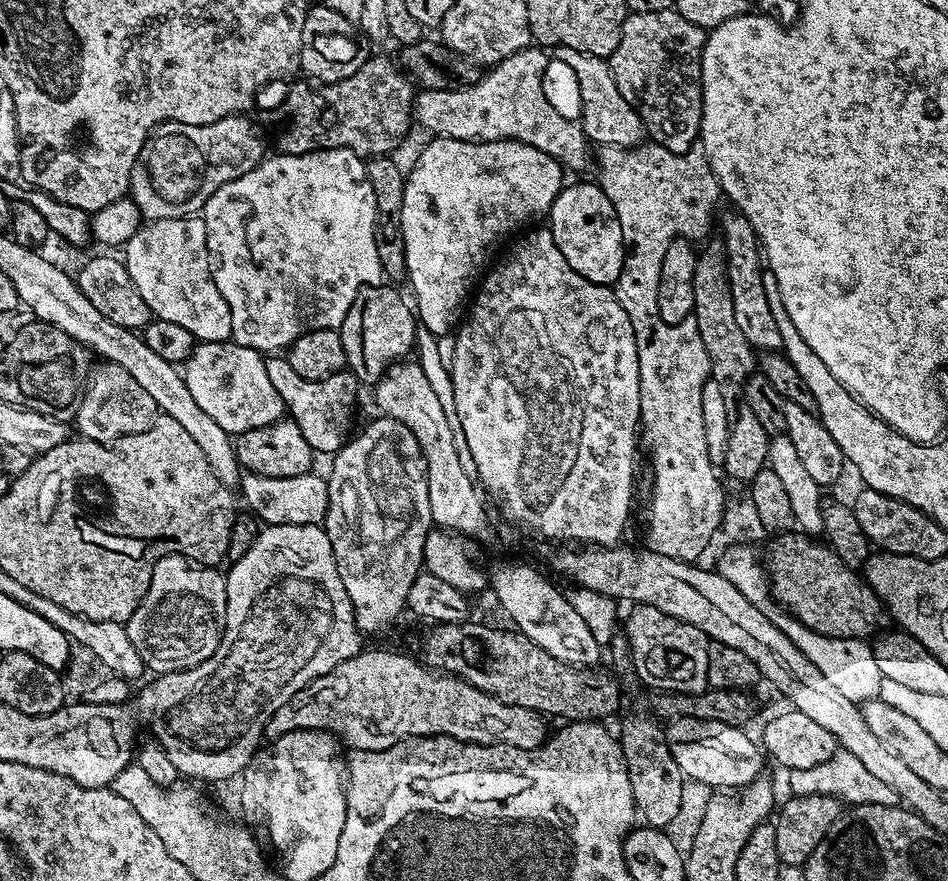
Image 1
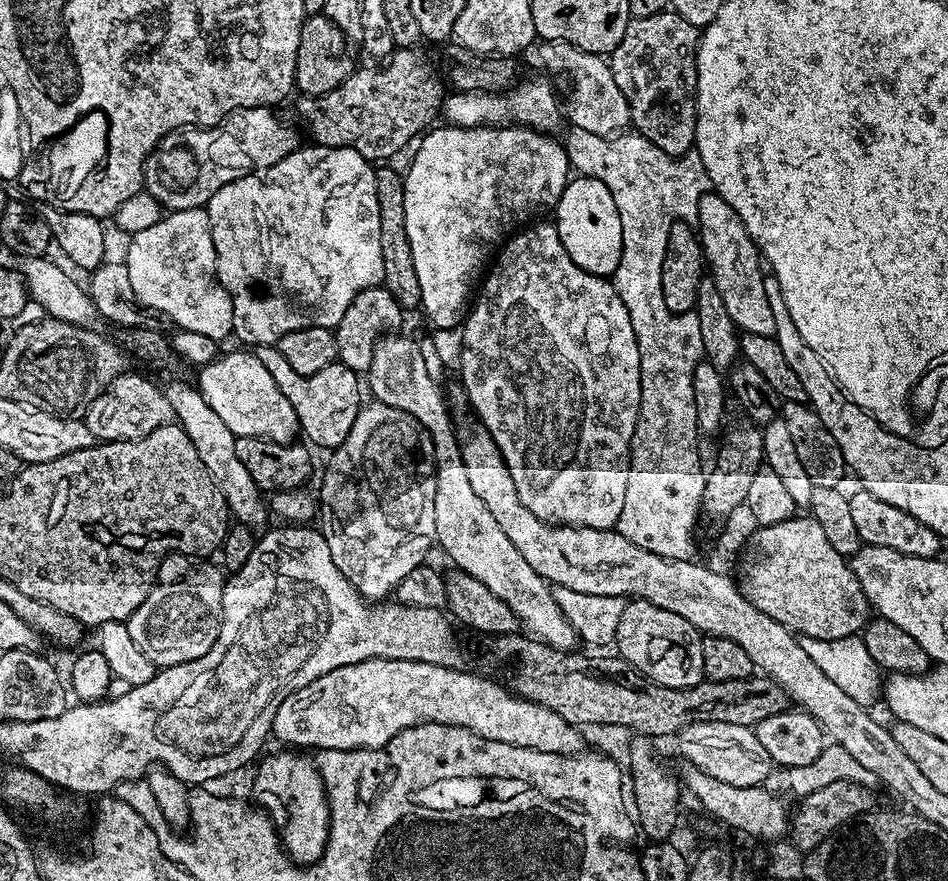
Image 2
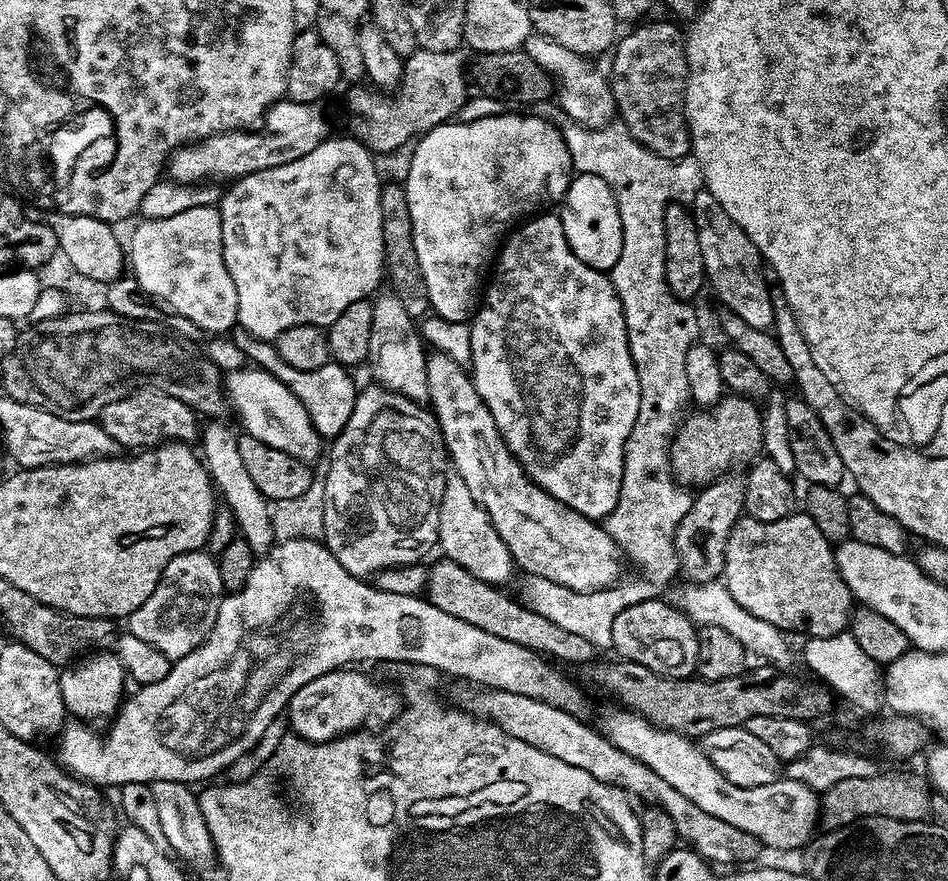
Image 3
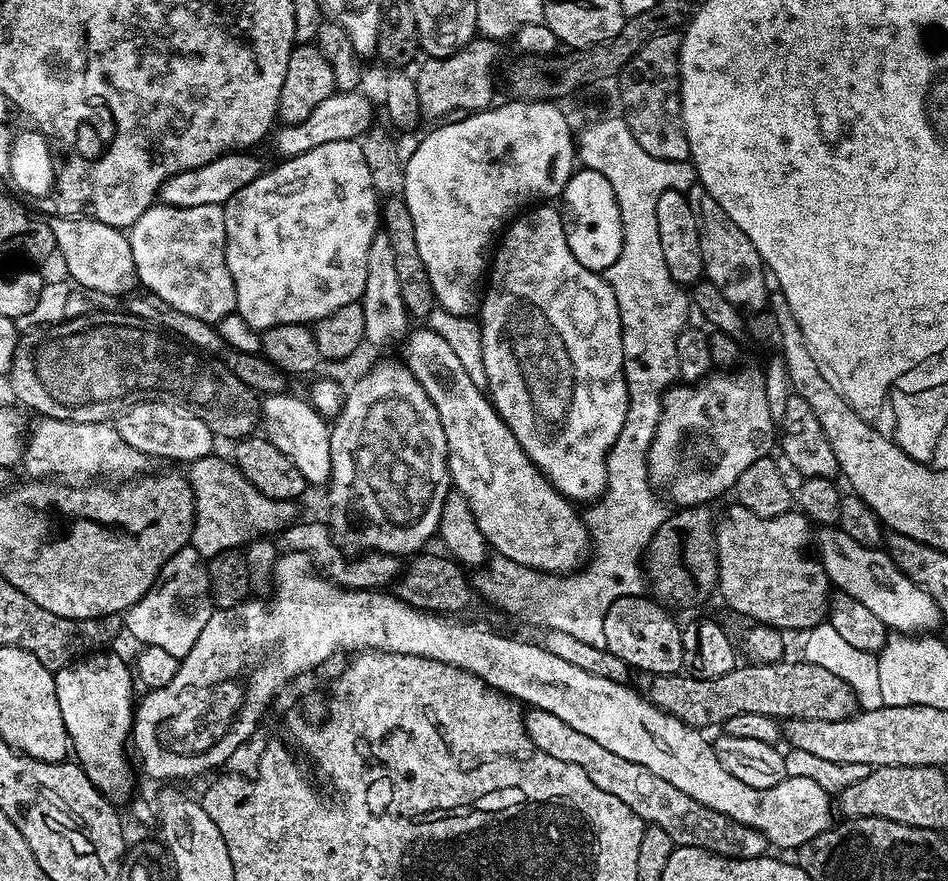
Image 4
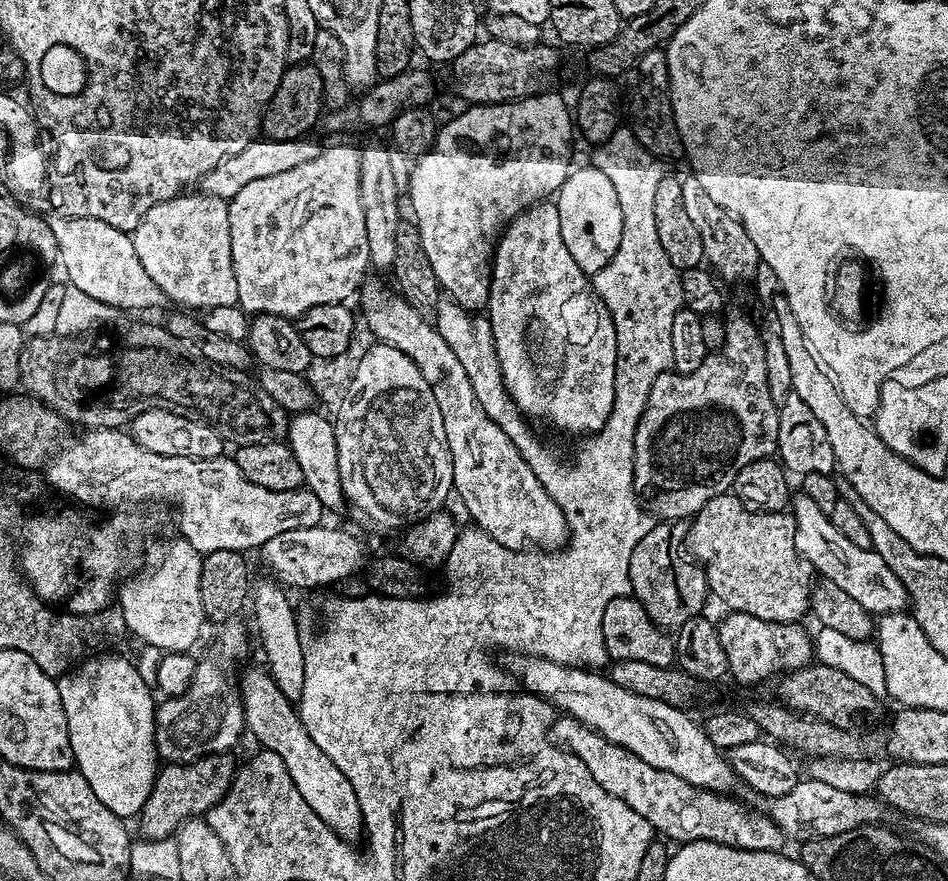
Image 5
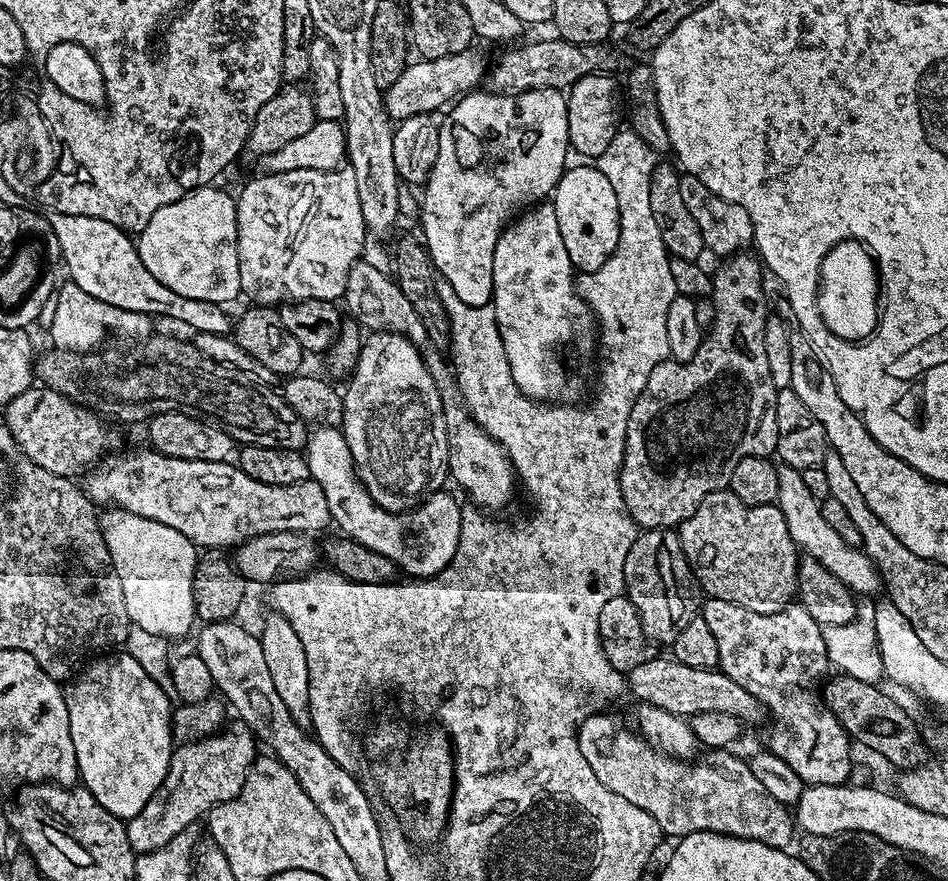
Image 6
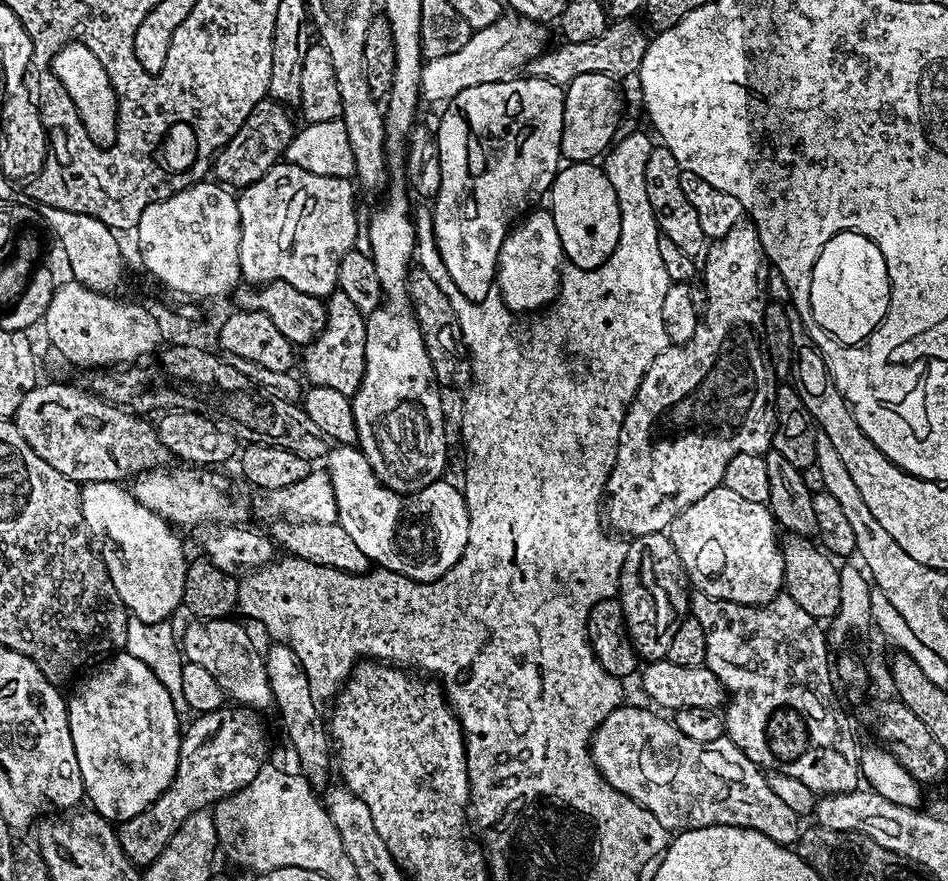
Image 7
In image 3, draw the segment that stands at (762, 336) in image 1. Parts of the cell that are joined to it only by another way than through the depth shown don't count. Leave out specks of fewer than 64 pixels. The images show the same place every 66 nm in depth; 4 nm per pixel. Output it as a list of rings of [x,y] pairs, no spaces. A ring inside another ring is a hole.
[[[701,190],[690,205],[694,222],[698,226],[698,243],[702,245],[702,262],[704,274],[710,288],[716,291],[716,296],[723,307],[734,310],[742,322],[755,328],[765,330],[774,325],[774,307],[771,306],[770,284],[764,281],[766,264],[760,252],[750,242],[746,230],[722,210],[722,205],[714,194]]]

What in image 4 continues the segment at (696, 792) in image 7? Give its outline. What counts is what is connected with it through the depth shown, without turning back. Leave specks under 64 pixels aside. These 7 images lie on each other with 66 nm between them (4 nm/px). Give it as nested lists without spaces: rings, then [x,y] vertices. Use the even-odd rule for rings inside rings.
[[[537,708],[531,709],[524,717],[524,729],[538,750],[550,754],[550,758],[558,758],[562,762],[578,765],[598,786],[598,790],[606,790],[606,794],[614,794],[618,802],[626,802],[634,814],[638,814],[645,825],[653,824],[666,834],[670,834],[673,845],[681,848],[704,848],[719,856],[729,856],[735,860],[758,858],[769,851],[770,845],[764,835],[742,822],[736,822],[718,810],[710,810],[702,806],[690,794],[682,794],[666,778],[658,778],[658,774],[650,774],[646,766],[638,766],[638,762],[630,762],[626,758],[618,758],[618,754],[610,754],[606,746],[598,746],[594,738],[586,738],[586,734],[578,734],[562,718],[554,718],[554,714],[546,714]]]

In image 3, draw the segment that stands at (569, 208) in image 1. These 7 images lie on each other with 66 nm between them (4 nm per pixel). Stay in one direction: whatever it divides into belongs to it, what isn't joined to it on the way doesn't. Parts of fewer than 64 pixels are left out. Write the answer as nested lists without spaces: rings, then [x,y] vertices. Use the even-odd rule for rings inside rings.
[[[581,172],[573,175],[572,182],[568,185],[568,192],[562,201],[563,208],[564,212],[561,211],[559,217],[564,223],[564,233],[570,250],[578,259],[586,262],[586,266],[607,273],[622,254],[622,234],[624,233],[612,187],[594,174]]]

